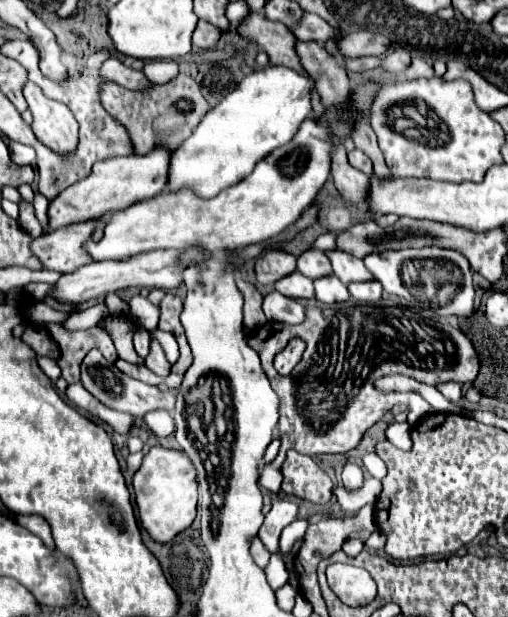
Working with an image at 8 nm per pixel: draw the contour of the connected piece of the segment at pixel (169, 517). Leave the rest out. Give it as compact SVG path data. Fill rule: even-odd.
M153 446L143 458L141 468L133 474L133 490L141 524L157 542L169 542L175 534L187 530L195 520L197 472L189 456L181 450Z

